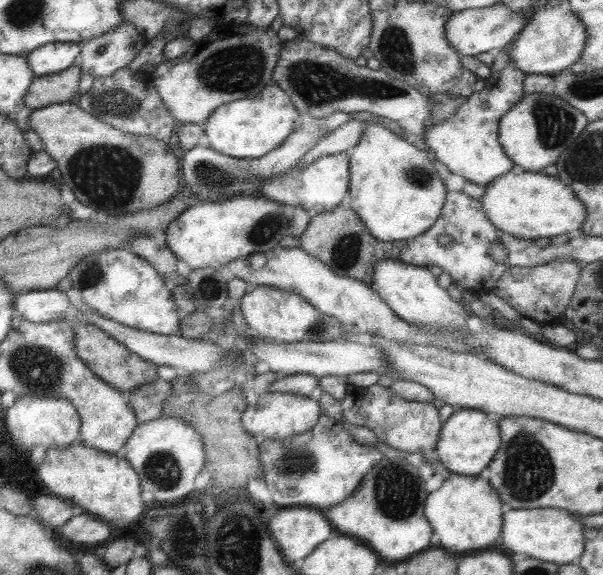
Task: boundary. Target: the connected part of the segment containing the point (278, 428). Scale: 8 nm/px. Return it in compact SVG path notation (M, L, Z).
M269 391L261 395L255 406L249 406L241 415L242 427L261 443L265 440L283 440L302 435L315 427L321 416L320 406L309 396L293 395L287 392Z

